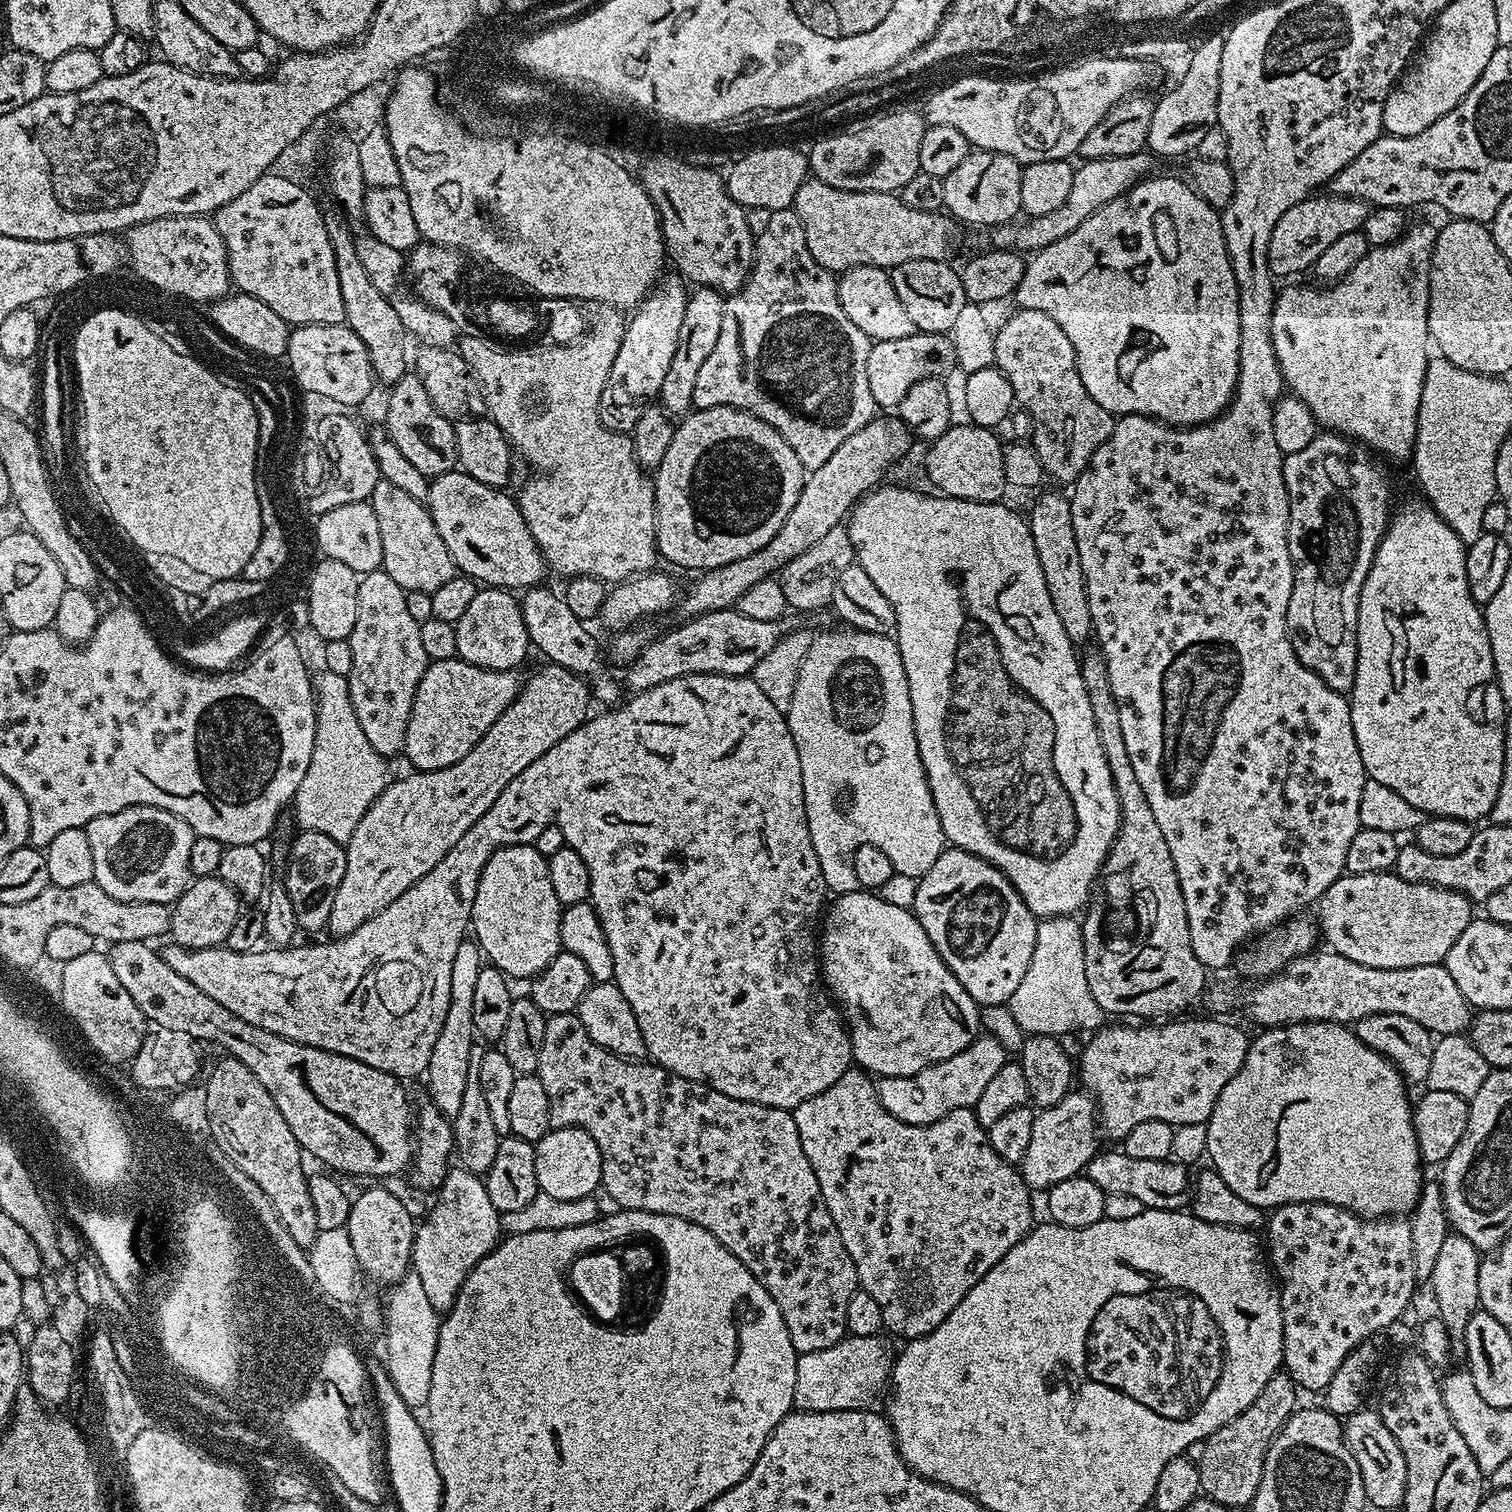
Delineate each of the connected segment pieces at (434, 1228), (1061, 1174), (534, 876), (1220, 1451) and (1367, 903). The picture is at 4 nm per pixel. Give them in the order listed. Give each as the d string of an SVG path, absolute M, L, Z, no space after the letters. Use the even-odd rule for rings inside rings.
M462 1166L453 1167L449 1171L447 1178L440 1183L435 1196L437 1204L425 1214L424 1221L416 1224L416 1234L412 1237L410 1268L418 1274L422 1282L422 1290L426 1290L426 1298L430 1300L430 1306L434 1306L437 1313L444 1314L455 1302L458 1290L470 1274L470 1270L486 1254L492 1252L501 1239L501 1213L496 1211L494 1202L490 1202L490 1194L486 1190L484 1180L477 1173L467 1172Z
M1083 1090L1067 1092L1062 1102L1039 1109L1030 1134L1030 1147L1026 1149L1026 1158L1022 1165L1022 1175L1028 1187L1033 1190L1047 1190L1058 1182L1066 1182L1066 1178L1081 1175L1089 1162L1096 1157L1096 1136L1098 1137L1096 1102Z
M531 844L508 845L490 855L480 871L470 928L491 967L524 981L544 972L562 950L561 922L562 905L550 882L547 859L538 849Z
M1275 1372L1272 1380L1266 1382L1262 1394L1258 1394L1258 1398L1254 1398L1254 1402L1250 1402L1250 1406L1238 1414L1238 1418L1226 1422L1226 1426L1208 1436L1205 1440L1206 1450L1199 1462L1200 1491L1207 1499L1225 1504L1229 1510L1247 1509L1251 1505L1258 1482L1262 1482L1270 1442L1298 1407L1296 1395L1297 1386L1287 1372Z
M1391 871L1347 873L1320 896L1316 922L1331 951L1375 969L1406 969L1443 964L1450 946L1470 926L1474 918L1472 908L1473 901L1460 892L1406 882Z

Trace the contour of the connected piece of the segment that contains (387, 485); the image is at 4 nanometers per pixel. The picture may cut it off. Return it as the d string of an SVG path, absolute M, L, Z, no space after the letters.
M379 480L374 486L370 503L378 517L378 531L382 534L382 571L390 574L405 592L432 592L457 575L456 564L434 526L432 516L421 501L410 498L394 482Z

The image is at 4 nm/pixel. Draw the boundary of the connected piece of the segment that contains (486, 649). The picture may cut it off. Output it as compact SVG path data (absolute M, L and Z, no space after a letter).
M491 586L481 587L455 626L458 638L456 656L474 666L510 672L519 669L524 655L530 651L520 601L511 591Z

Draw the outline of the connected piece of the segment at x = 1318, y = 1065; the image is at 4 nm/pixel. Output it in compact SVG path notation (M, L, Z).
M1302 1022L1301 1024L1283 1024L1280 1028L1265 1028L1261 1036L1251 1041L1246 1054L1246 1062L1242 1062L1242 1070L1222 1086L1222 1094L1218 1094L1218 1102L1214 1102L1214 1110L1208 1119L1208 1151L1207 1159L1212 1159L1211 1167L1220 1175L1222 1182L1238 1194L1238 1198L1246 1198L1254 1206L1265 1210L1275 1210L1283 1204L1294 1202L1326 1202L1339 1208L1345 1208L1365 1218L1396 1218L1401 1214L1411 1213L1420 1197L1422 1179L1420 1168L1422 1161L1418 1148L1418 1138L1414 1132L1412 1121L1413 1105L1408 1104L1408 1089L1401 1071L1391 1064L1382 1054L1378 1054L1366 1042L1356 1037L1351 1027L1330 1022Z

